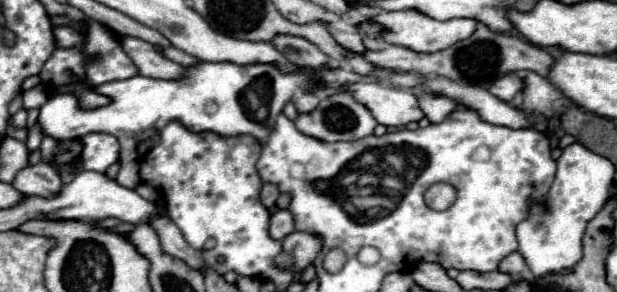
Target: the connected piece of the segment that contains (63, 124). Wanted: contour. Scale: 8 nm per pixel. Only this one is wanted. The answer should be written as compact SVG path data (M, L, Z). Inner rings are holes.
M199 61L185 69L179 79L151 79L135 75L123 81L111 81L99 85L97 91L111 97L113 103L99 107L95 111L83 111L77 105L77 99L71 93L53 95L39 111L39 125L45 135L53 139L73 139L87 133L109 133L115 135L121 143L121 171L117 183L129 189L135 189L139 181L137 145L145 139L151 139L167 123L179 121L189 131L211 131L217 135L241 135L249 133L259 141L269 137L269 131L275 125L277 115L283 111L285 103L293 97L311 75L319 73L313 67L301 67L293 73L283 73L273 63L211 63Z

